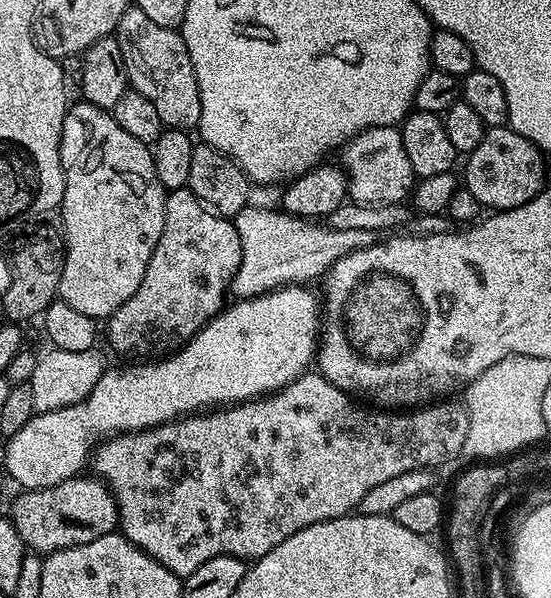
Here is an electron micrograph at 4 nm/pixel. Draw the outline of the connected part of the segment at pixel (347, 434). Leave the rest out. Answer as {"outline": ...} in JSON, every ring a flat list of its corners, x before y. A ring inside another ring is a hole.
{"outline":[[307,373,294,379,287,384,286,387,281,387,278,391,274,391,270,395,264,395,256,399,250,399,246,403,235,403,233,405,219,406,217,409,206,409,201,413,193,413,185,417,174,419,171,423,162,423,158,427,150,427,147,431,128,431,124,435,112,434,105,441,98,443,93,449,92,454,92,471,97,478,109,487,114,495,114,500,118,506,118,522,120,524,121,534,126,536,128,541,132,541,132,545,136,545,144,553,148,553,156,561,160,561,160,565,164,565,164,569,168,569,172,573,176,573,180,577,185,577,196,573,196,569,200,569,200,565,204,565,204,561,212,561,212,557,220,557,221,555,231,555,243,561,257,561,268,554,269,551,274,551,276,545,288,543,292,537,292,533,300,533,300,529,308,529,308,525,316,525,320,521,328,521,329,519,338,519,342,515,349,515,357,508,359,501,364,497,364,493,368,493,368,489,373,489,376,485,381,485,382,482,390,480,392,477,397,477,399,473,408,473,408,469,420,469,421,467,429,467,438,469,441,463,446,463,449,459,459,458,462,455,462,446,464,445,464,437,468,437,468,413,465,406,458,401,435,401,429,405,423,405,417,409,406,409,401,413,391,413,386,409,373,409,369,411,366,407,357,407,355,400,347,395,345,391,341,391,336,385,332,385,320,373]]}

